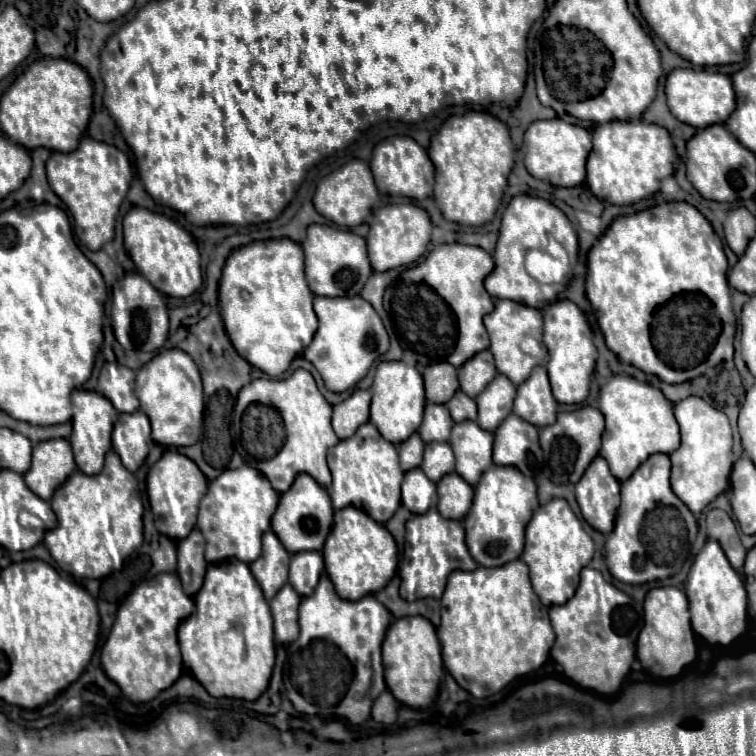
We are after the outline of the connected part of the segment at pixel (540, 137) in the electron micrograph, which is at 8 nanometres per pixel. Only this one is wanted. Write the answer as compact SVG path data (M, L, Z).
M562 119L534 121L524 133L524 145L524 165L532 177L554 187L576 187L586 179L586 161L592 151L592 139L586 129L564 123Z

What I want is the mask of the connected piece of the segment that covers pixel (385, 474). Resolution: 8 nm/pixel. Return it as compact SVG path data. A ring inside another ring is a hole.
M364 423L354 433L354 437L344 439L336 447L328 449L328 467L332 471L332 485L328 487L328 495L332 499L334 509L352 505L352 507L364 509L364 513L368 513L376 523L384 525L400 507L400 485L404 479L404 471L400 469L400 463L398 463L398 447L392 445L390 441L384 441L384 437L380 437L378 429L372 423Z

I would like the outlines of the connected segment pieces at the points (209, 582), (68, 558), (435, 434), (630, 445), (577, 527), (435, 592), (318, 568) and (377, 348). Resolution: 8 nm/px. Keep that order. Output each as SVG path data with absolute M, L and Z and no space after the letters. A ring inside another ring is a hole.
M236 559L212 563L194 603L196 611L178 629L184 665L212 697L258 699L274 667L274 629L268 601L250 567Z
M110 451L106 455L104 469L98 475L84 475L80 471L72 473L72 477L54 493L50 505L58 517L58 525L44 535L44 545L48 547L50 555L58 563L58 567L72 577L86 577L86 579L100 579L108 577L121 570L127 559L142 545L142 501L137 488L136 477L124 469L120 457Z
M426 403L424 421L422 421L418 433L420 433L424 443L436 443L436 441L446 443L452 425L454 425L454 421L452 421L446 405Z
M614 375L600 389L598 403L598 409L606 417L600 455L608 461L610 471L618 481L626 481L650 455L670 455L680 447L680 431L672 413L672 403L662 395L660 389L636 381L630 375Z
M552 499L532 515L532 521L526 529L526 547L522 561L530 567L532 587L546 607L564 605L574 597L580 581L580 569L584 569L592 557L594 541L584 531L566 499Z
M430 509L424 515L414 515L406 521L406 543L404 555L400 561L400 597L406 601L416 601L424 597L442 597L444 581L448 573L456 569L472 571L478 565L470 557L464 543L464 527L460 521L448 521L440 517L436 509Z
M318 551L296 553L292 555L292 561L290 561L288 583L304 597L312 595L322 571L324 571L324 559Z
M314 297L314 311L318 315L318 331L304 351L304 357L318 369L328 391L344 393L366 377L370 365L390 349L388 333L374 307L356 297Z

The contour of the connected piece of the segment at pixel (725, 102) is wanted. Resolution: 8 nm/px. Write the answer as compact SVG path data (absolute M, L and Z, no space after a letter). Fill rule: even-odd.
M674 69L666 79L666 97L672 115L696 129L726 123L730 113L736 109L736 95L730 77L706 69Z

